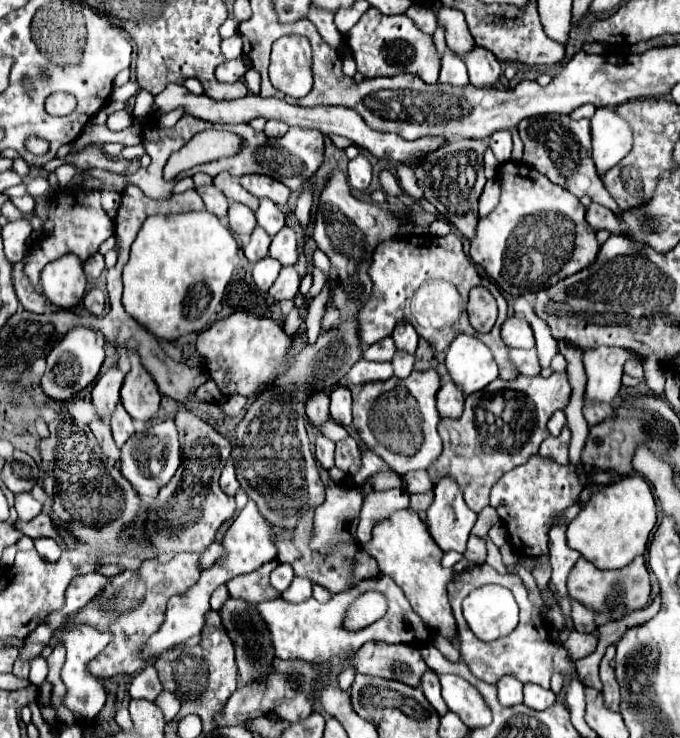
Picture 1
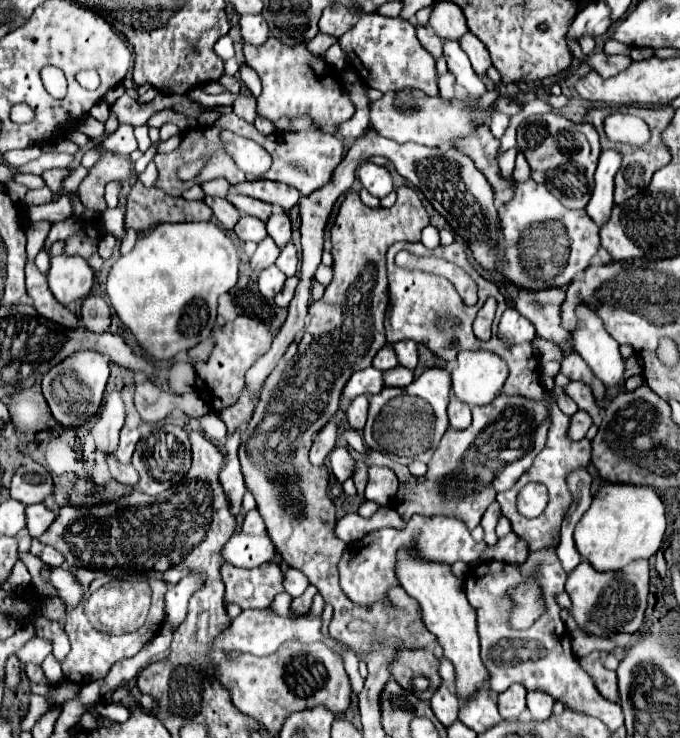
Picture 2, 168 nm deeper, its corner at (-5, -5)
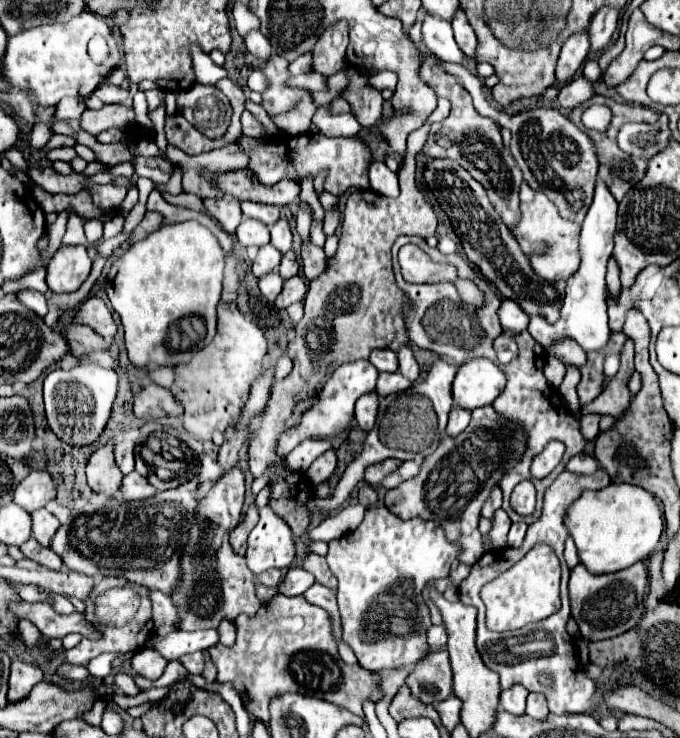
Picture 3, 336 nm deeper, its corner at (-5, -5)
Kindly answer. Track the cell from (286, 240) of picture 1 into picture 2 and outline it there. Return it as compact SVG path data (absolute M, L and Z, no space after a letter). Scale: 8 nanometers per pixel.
M289 242L285 248L281 248L281 254L277 258L277 268L285 274L285 276L295 276L297 274L297 266L299 266L299 256L297 256L297 248L293 242Z

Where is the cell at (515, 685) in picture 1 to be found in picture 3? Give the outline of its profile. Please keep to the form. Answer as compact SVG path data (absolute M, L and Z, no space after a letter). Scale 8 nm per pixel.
M519 684L507 688L501 692L499 696L499 706L503 710L507 710L509 714L515 714L515 716L521 716L525 712L525 698L527 698L527 690Z

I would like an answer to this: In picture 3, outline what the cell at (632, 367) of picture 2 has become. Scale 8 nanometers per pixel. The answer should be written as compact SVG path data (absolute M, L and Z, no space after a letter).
M627 340L627 344L621 350L619 372L609 380L605 390L593 402L589 402L581 408L581 416L609 414L609 416L617 418L619 414L623 414L623 410L627 408L627 402L631 400L631 392L627 388L627 382L633 372L635 372L635 368L633 368L633 342Z

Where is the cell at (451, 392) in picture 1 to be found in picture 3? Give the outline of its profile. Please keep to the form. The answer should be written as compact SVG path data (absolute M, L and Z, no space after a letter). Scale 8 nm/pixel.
M453 406L451 414L449 414L449 424L447 424L447 434L461 434L471 420L471 412L461 408L461 406Z

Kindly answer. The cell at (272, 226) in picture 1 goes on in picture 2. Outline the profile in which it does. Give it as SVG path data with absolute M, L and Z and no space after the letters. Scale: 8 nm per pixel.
M277 208L267 220L267 232L279 248L283 248L291 240L291 222L289 222L289 216L281 208Z

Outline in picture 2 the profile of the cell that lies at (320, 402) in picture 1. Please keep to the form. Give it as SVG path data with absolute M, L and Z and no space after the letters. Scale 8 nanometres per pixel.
M329 422L327 426L323 426L323 430L317 434L311 454L309 454L309 462L313 466L323 466L327 462L329 452L335 448L335 438L337 438L337 424Z

